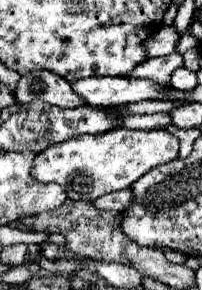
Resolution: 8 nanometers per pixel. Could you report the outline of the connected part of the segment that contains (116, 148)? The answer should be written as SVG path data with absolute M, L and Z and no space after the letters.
M120 128L112 134L92 138L72 138L60 146L48 146L34 162L34 178L64 186L70 200L96 200L102 194L130 188L148 170L178 158L180 142L168 130L130 130Z

